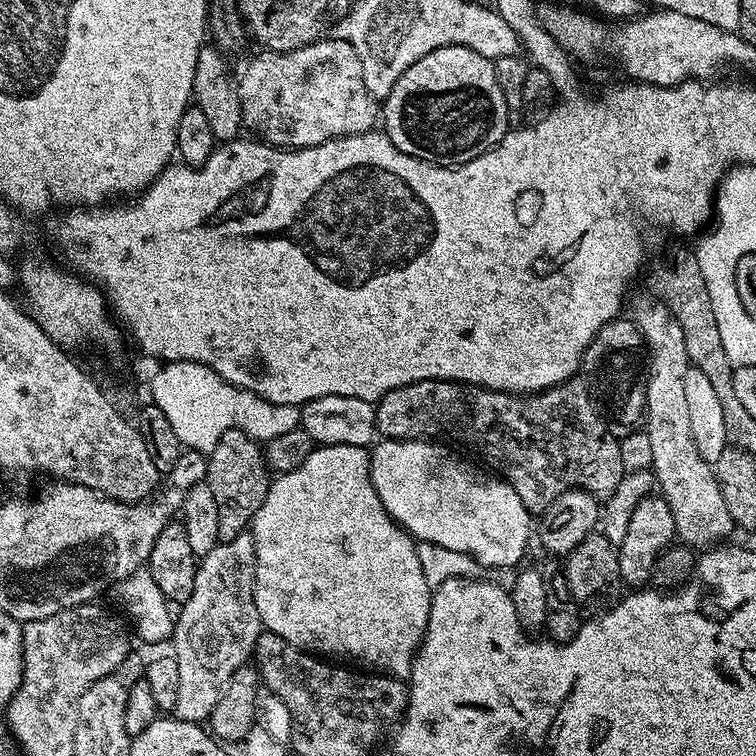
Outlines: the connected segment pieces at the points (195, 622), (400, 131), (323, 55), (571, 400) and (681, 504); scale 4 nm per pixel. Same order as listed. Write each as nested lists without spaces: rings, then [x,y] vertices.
[[[248,532],[238,534],[233,540],[222,540],[206,554],[198,564],[194,578],[194,590],[186,603],[179,605],[174,616],[170,637],[171,655],[178,662],[178,698],[175,715],[182,720],[207,721],[214,706],[222,698],[232,675],[249,663],[256,651],[256,643],[262,631],[258,606],[254,602],[254,578],[256,577],[256,547]]]
[[[457,44],[439,48],[418,58],[418,62],[405,70],[398,82],[394,82],[390,94],[382,102],[384,135],[390,138],[390,142],[394,142],[394,146],[398,146],[398,150],[402,150],[402,154],[410,154],[419,160],[441,166],[465,164],[489,152],[510,131],[508,100],[500,89],[496,68],[497,65],[482,54]]]
[[[321,38],[289,52],[265,51],[260,54],[264,56],[249,62],[244,73],[239,73],[244,128],[252,131],[249,133],[253,137],[274,148],[291,150],[318,146],[339,136],[361,136],[377,127],[378,102],[366,90],[366,82],[362,82],[362,62],[358,62],[358,54],[354,54],[347,39],[339,39]]]
[[[583,378],[563,380],[539,394],[495,392],[493,388],[461,384],[459,380],[423,380],[384,393],[381,400],[375,401],[374,407],[376,431],[381,437],[398,441],[427,441],[439,437],[436,436],[439,432],[445,432],[461,440],[466,447],[473,448],[493,473],[514,486],[514,494],[522,498],[528,511],[533,514],[543,514],[562,493],[571,488],[581,488],[592,496],[606,498],[618,490],[618,482],[622,482],[625,474],[620,440],[617,434],[615,436],[611,432],[613,429],[606,423],[588,387],[588,381]]]
[[[655,295],[640,296],[632,304],[631,319],[640,331],[646,345],[646,431],[650,438],[653,462],[650,471],[659,495],[674,514],[676,535],[685,545],[716,546],[731,532],[734,525],[730,510],[722,498],[716,469],[706,463],[690,434],[690,413],[686,406],[686,393],[682,378],[686,378],[688,355],[682,342],[682,330],[670,310]]]

